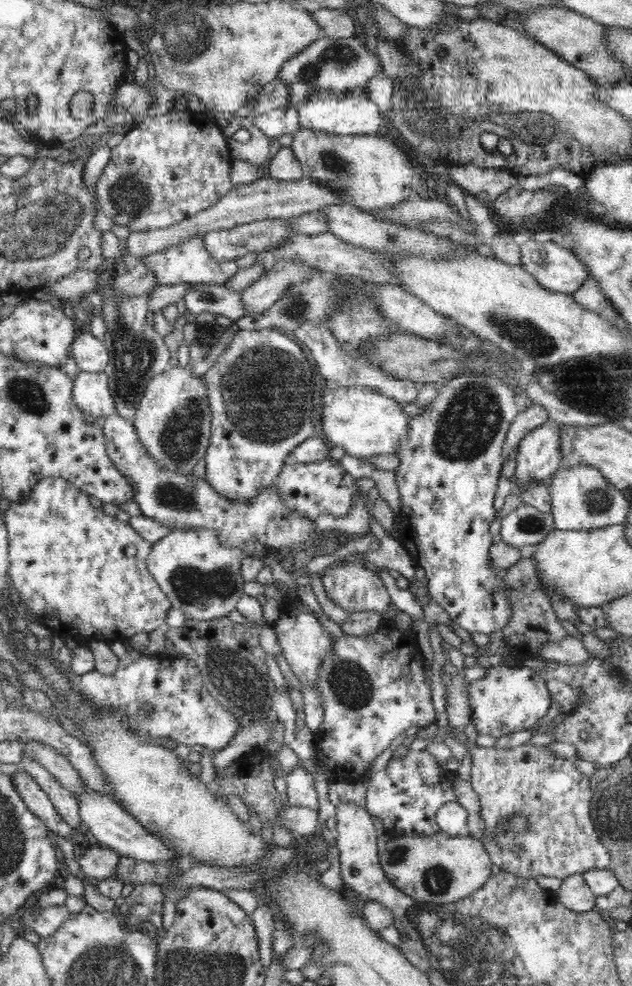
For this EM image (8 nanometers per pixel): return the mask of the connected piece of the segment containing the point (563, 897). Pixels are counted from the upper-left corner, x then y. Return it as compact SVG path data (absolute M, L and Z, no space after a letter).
M582 873L562 879L562 885L556 890L556 893L557 899L566 908L576 913L596 909L597 896L586 885Z

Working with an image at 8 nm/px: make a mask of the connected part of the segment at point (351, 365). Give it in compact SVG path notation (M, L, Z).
M308 322L308 324L302 324L292 336L298 338L310 350L320 374L326 380L326 384L367 386L387 398L392 398L398 403L415 402L416 396L418 396L419 384L408 379L398 380L386 374L380 368L366 362L366 359L356 358L356 356L344 352L334 337L333 332L328 330L326 323L315 324L314 322Z

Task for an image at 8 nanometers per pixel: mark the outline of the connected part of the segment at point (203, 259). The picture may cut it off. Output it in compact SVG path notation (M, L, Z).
M194 235L190 240L177 244L175 247L167 248L164 252L158 252L142 258L142 264L145 264L149 274L155 277L155 282L159 286L170 285L196 285L199 283L209 283L214 285L223 285L231 276L238 273L239 269L246 269L257 263L256 253L248 254L238 260L235 264L223 265L220 261L210 257L210 254L204 250L203 235Z

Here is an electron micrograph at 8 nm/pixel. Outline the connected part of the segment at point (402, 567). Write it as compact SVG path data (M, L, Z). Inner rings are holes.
M372 522L370 531L373 532L374 538L380 540L380 546L378 546L378 550L368 549L364 553L366 562L372 562L374 566L398 570L401 576L404 575L408 579L412 587L413 583L417 581L414 576L418 567L415 558L410 556L410 552L406 550L400 540L390 537L378 522Z

